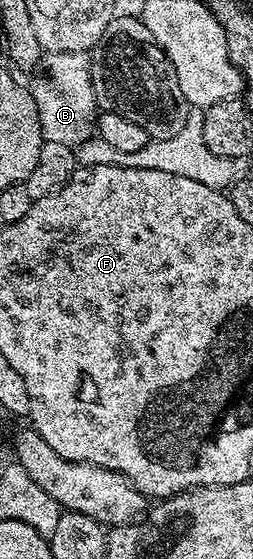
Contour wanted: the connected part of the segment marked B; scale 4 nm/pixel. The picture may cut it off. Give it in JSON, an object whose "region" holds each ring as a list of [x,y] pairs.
{"region":[[[88,52],[44,54],[41,71],[47,76],[30,88],[37,105],[37,117],[44,140],[78,148],[79,144],[94,136],[97,131],[97,108],[93,81],[91,80],[91,56]]]}

